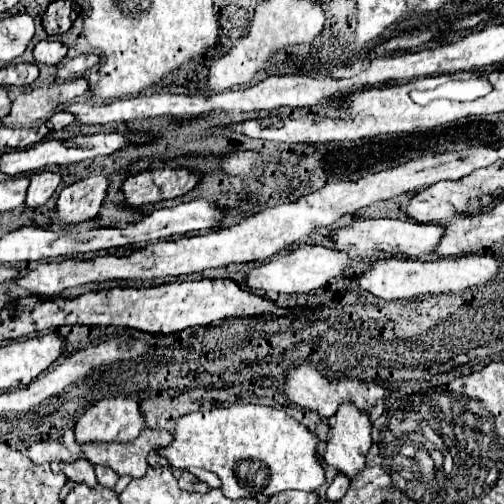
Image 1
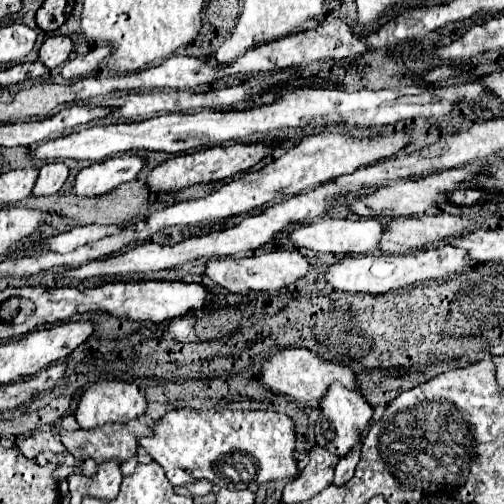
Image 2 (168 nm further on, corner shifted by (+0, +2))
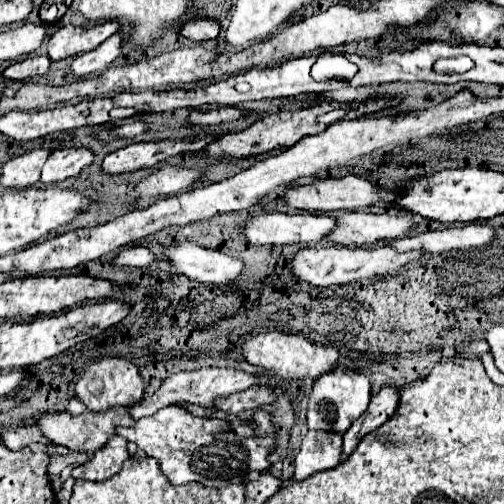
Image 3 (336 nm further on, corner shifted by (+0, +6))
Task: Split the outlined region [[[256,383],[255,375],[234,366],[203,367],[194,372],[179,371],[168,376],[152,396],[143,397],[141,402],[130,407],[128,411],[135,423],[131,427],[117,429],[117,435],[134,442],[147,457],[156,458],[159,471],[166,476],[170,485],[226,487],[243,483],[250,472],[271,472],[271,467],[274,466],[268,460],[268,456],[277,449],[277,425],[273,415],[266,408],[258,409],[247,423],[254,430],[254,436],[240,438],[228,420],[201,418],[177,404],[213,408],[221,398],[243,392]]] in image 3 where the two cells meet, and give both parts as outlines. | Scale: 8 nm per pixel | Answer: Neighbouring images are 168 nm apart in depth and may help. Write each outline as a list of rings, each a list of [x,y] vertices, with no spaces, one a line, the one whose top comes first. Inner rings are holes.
[[[234,366],[227,368],[203,367],[194,372],[179,371],[178,373],[168,376],[162,386],[160,386],[152,396],[143,397],[141,402],[131,406],[128,411],[131,419],[138,421],[142,417],[149,417],[156,414],[158,410],[171,405],[195,404],[196,406],[202,406],[204,408],[213,408],[216,402],[221,401],[221,398],[230,397],[230,394],[237,394],[237,392],[243,392],[247,390],[247,388],[255,386],[256,383],[257,377],[255,375],[246,373]]]
[[[178,405],[142,417],[131,427],[121,427],[117,429],[117,435],[134,442],[147,457],[156,458],[159,471],[166,476],[170,485],[226,487],[245,482],[250,472],[271,472],[271,467],[274,466],[268,456],[277,449],[277,425],[266,408],[257,411],[248,420],[248,426],[254,430],[254,436],[248,438],[240,438],[228,420],[201,418]]]

